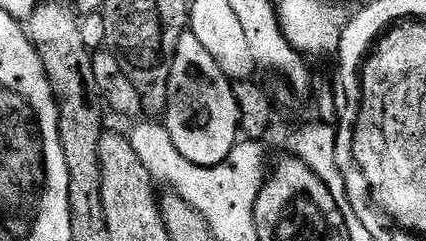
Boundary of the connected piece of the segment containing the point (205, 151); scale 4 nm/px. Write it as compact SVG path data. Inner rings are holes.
M187 30L179 38L177 47L172 49L171 59L168 61L169 89L167 98L163 101L165 117L163 123L171 134L171 142L175 142L175 150L187 158L187 162L195 162L199 166L215 166L231 154L231 150L239 143L239 106L235 102L233 84L228 76L223 75L215 58L203 50L203 42L195 38L191 30Z

